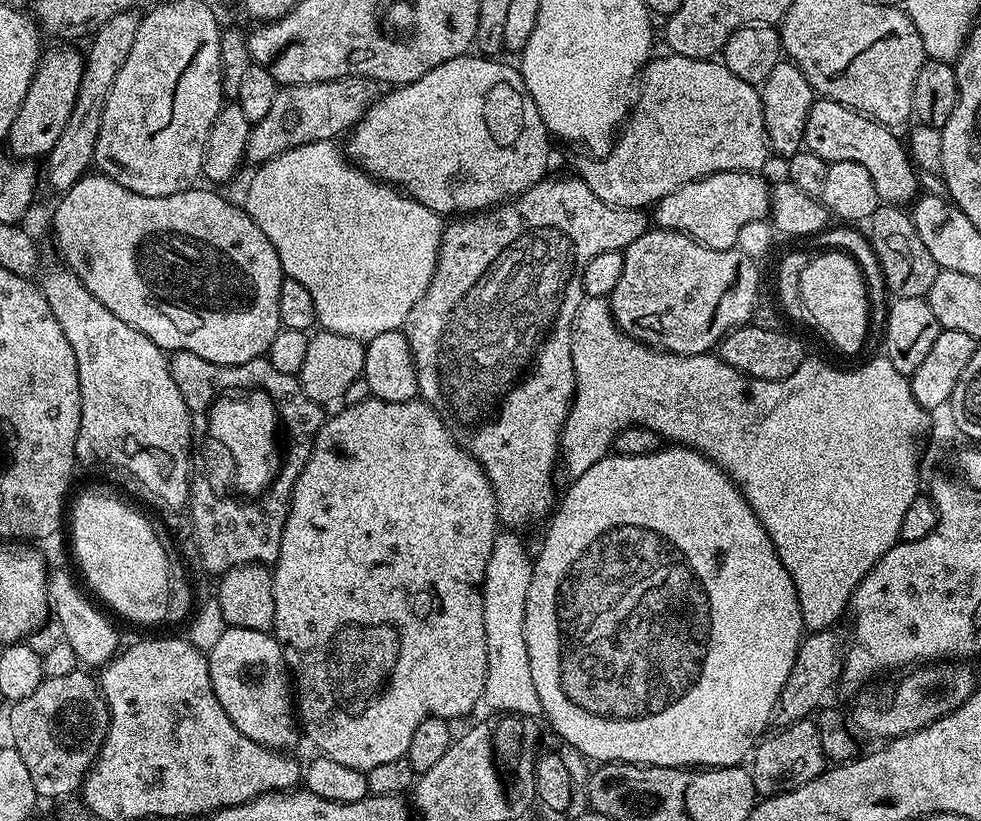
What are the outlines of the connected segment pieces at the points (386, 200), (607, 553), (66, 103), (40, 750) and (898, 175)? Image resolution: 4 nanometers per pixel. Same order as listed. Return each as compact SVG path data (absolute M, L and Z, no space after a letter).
M331 140L310 142L306 146L294 146L282 154L270 158L253 171L256 173L253 174L252 181L248 184L248 193L245 194L244 200L242 199L242 204L248 217L258 226L258 230L262 230L262 234L266 234L266 238L270 238L270 246L274 246L274 250L278 254L285 277L294 282L302 282L302 286L306 286L306 290L310 292L310 299L314 301L316 324L325 332L346 334L355 340L367 342L373 340L378 334L403 329L410 310L414 310L414 302L418 302L418 298L422 298L422 294L426 292L432 281L446 224L440 213L422 206L422 202L415 200L407 192L387 182L381 182L376 177L369 176L364 169L357 168L355 164L346 159L341 145L340 148L338 145L339 143Z
M657 447L644 457L609 454L586 474L575 477L568 493L561 500L559 497L547 521L544 545L534 556L530 594L526 594L530 678L534 682L534 690L538 690L543 719L548 719L549 726L561 736L564 744L577 748L589 761L619 761L654 768L734 768L769 731L770 721L780 702L782 686L786 686L790 666L794 666L794 658L806 632L802 610L798 606L794 582L786 566L782 566L774 550L774 542L770 542L762 522L758 522L754 510L744 501L731 476L695 448L664 447L668 448Z
M72 46L60 47L64 48L52 48L49 52L47 49L41 55L40 65L36 68L34 78L30 82L30 90L26 90L26 98L20 103L18 114L8 131L7 151L18 160L35 161L36 156L47 157L48 151L52 149L54 142L58 142L62 129L70 118L70 110L74 110L74 102L78 98L78 86L82 82L84 73L84 57L79 51L76 53L74 49L68 48Z
M84 670L62 674L62 678L46 678L27 698L15 701L8 712L8 732L12 735L11 747L22 754L30 782L34 782L37 797L56 800L68 796L84 783L84 775L91 768L108 733L108 703L100 692L95 675L87 676Z
M816 98L813 99L810 114L806 118L804 148L818 154L818 158L828 161L829 164L853 160L866 166L874 182L874 190L878 190L881 201L904 206L917 195L918 169L912 163L905 141L901 137L899 140L892 132L895 131L889 125L879 124L869 116L855 112L853 108L847 108L833 100Z

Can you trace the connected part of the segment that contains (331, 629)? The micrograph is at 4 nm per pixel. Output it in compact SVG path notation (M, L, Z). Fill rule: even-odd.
M370 398L366 402L350 404L341 407L341 409L337 416L329 415L325 419L320 433L312 441L312 453L292 491L292 501L288 507L286 526L282 530L282 546L278 550L278 558L271 569L272 585L274 586L274 635L280 644L284 663L288 666L290 680L294 685L294 708L298 713L298 724L303 735L304 732L308 735L309 742L316 747L315 751L319 755L334 758L334 762L342 762L342 766L350 766L354 770L366 774L372 767L407 757L410 738L414 738L414 730L418 730L418 726L422 726L422 722L427 716L436 716L439 720L455 722L459 716L466 715L476 703L478 705L481 703L486 686L486 626L482 622L482 590L486 578L486 562L490 562L492 557L494 538L498 531L498 517L496 514L496 495L491 482L488 481L488 475L480 467L479 462L467 450L460 447L456 437L449 432L448 427L444 424L444 419L423 400L417 398L410 402L386 402L385 400Z

